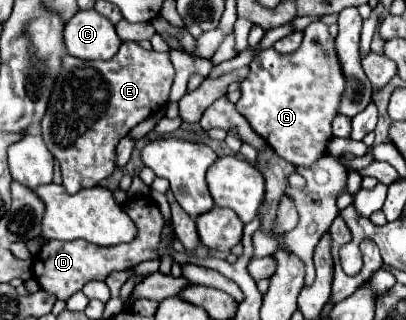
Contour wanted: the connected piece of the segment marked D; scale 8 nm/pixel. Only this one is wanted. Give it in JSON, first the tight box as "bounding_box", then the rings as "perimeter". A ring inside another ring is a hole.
{"bounding_box":[33,196,165,300],"perimeter":[[[149,196],[133,198],[125,202],[125,212],[131,216],[131,220],[137,224],[139,234],[133,242],[117,244],[117,246],[95,246],[85,240],[73,240],[73,242],[61,242],[61,240],[47,240],[37,256],[33,258],[33,272],[35,278],[47,294],[53,294],[59,300],[67,300],[71,294],[79,292],[83,284],[89,280],[105,280],[111,272],[129,270],[137,266],[143,260],[157,260],[159,258],[159,242],[161,242],[161,230],[165,226],[163,214],[153,202],[147,202]]]}

